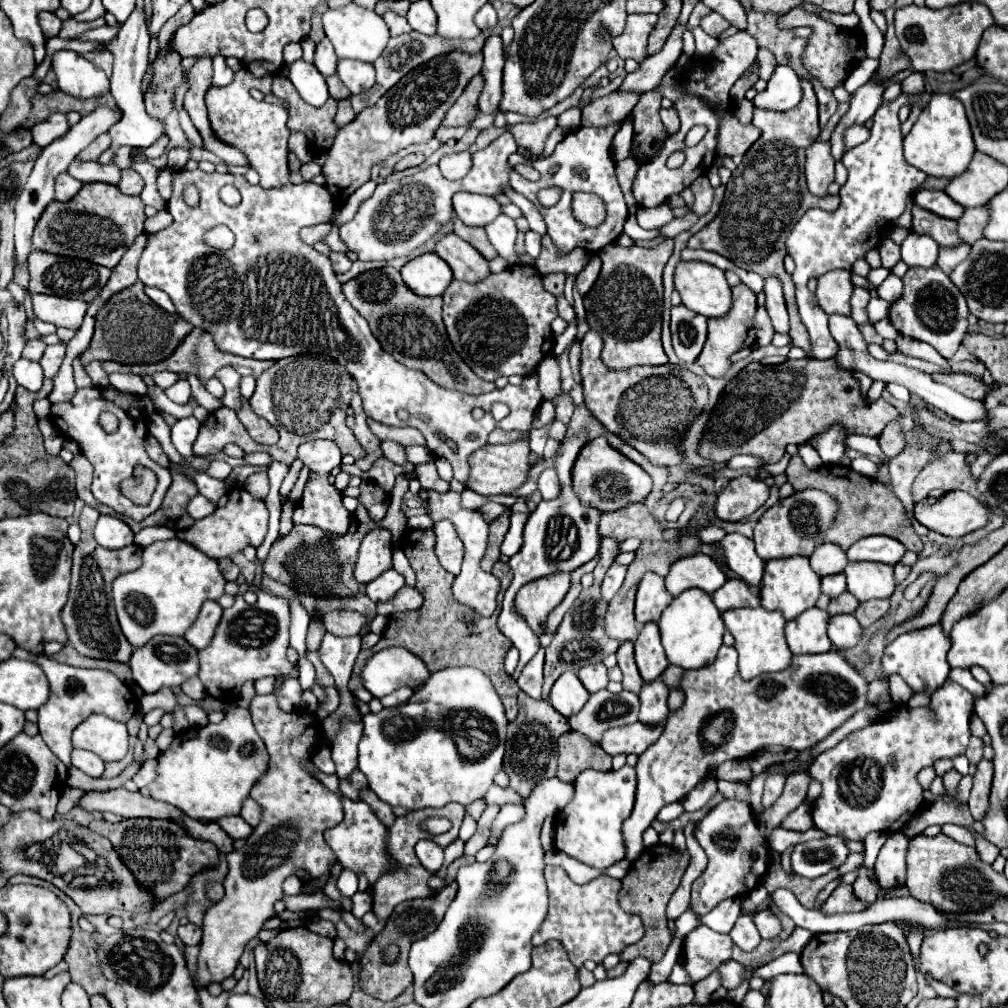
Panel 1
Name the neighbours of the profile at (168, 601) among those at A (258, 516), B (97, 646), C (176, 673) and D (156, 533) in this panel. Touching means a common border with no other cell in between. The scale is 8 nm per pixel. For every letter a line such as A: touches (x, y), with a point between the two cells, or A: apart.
A: touches (197, 548)
B: touches (114, 605)
C: touches (158, 634)
D: touches (159, 540)

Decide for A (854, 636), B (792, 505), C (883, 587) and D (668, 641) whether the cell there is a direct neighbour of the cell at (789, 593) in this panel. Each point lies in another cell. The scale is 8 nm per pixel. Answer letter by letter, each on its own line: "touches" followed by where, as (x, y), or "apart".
A: apart
B: touches (787, 557)
C: apart
D: apart

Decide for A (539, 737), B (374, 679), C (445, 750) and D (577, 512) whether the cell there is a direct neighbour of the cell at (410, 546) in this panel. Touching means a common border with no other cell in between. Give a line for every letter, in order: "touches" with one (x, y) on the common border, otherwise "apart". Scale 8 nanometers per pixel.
A: touches (517, 706)
B: touches (407, 650)
C: touches (488, 681)
D: touches (501, 630)

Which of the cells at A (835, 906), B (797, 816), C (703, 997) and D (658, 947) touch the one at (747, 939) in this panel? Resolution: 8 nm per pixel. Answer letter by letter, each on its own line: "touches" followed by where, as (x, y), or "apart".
A: apart
B: apart
C: apart
D: apart

